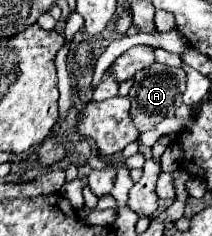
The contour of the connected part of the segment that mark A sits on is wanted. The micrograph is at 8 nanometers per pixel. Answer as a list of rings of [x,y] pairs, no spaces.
[[[155,63],[153,67],[147,67],[145,71],[139,71],[135,75],[135,83],[129,91],[131,99],[131,115],[137,123],[137,129],[141,133],[151,131],[163,117],[173,117],[175,109],[183,103],[183,91],[185,91],[185,71],[173,71],[163,63]]]

